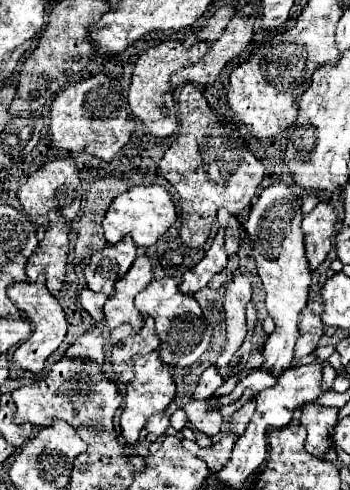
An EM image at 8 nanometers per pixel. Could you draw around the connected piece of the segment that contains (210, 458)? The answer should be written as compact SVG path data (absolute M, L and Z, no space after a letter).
M229 433L229 435L223 437L219 443L215 443L211 449L201 449L195 441L187 441L187 439L183 439L181 445L183 445L189 453L193 453L195 457L203 459L203 461L209 465L211 471L219 471L219 469L227 463L229 453L231 453L231 447L233 447L238 438L239 436Z

